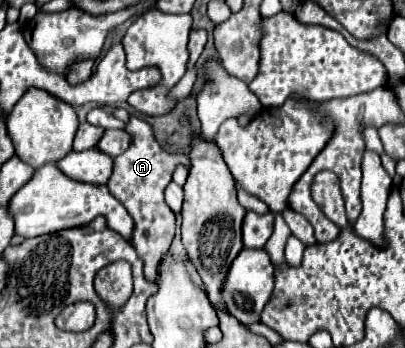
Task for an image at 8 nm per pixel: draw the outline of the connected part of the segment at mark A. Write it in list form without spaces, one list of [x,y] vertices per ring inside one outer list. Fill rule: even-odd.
[[[131,115],[125,131],[131,135],[131,145],[121,157],[115,159],[115,169],[113,169],[113,175],[107,187],[113,193],[113,197],[117,197],[127,207],[129,215],[133,217],[135,229],[133,229],[131,245],[135,247],[143,263],[147,265],[147,273],[145,273],[147,279],[155,279],[159,261],[169,249],[173,235],[175,235],[175,213],[163,201],[163,189],[171,183],[175,165],[183,163],[185,167],[189,167],[189,159],[185,153],[171,155],[163,151],[153,137],[151,125],[135,115]]]

